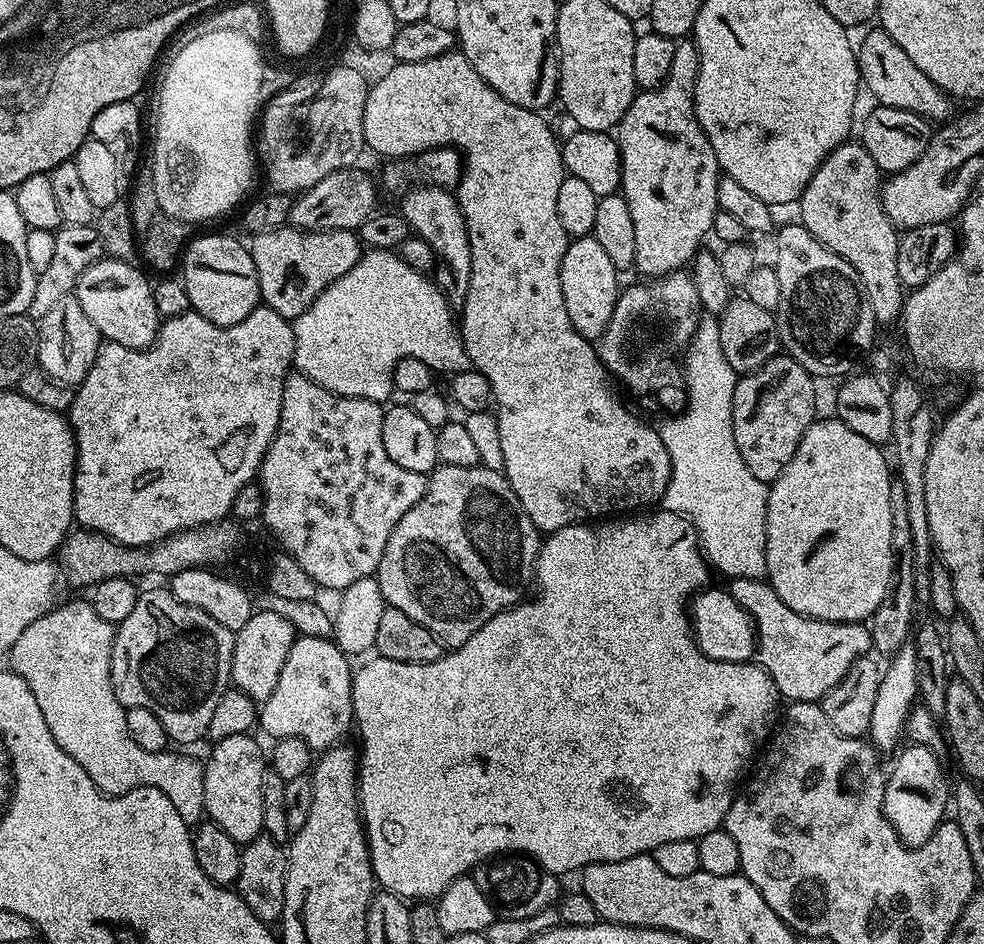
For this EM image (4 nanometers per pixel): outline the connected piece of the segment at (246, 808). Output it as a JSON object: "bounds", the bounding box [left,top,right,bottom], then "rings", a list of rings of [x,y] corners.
{"bounds":[204,732,266,846],"rings":[[[243,732],[242,734],[230,734],[230,738],[222,738],[211,745],[212,753],[204,764],[204,781],[206,782],[206,794],[204,795],[204,810],[207,819],[226,830],[235,844],[245,846],[256,836],[265,831],[262,812],[262,774],[266,767],[266,752],[260,749],[260,744],[255,740],[255,735]]]}

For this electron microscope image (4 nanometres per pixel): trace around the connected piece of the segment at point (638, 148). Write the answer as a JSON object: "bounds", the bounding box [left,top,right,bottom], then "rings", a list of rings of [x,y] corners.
{"bounds":[618,38,722,278],"rings":[[[685,38],[677,43],[674,50],[674,59],[670,62],[670,74],[657,86],[647,90],[637,91],[632,105],[626,110],[626,114],[618,125],[618,143],[620,146],[620,161],[622,162],[622,178],[620,186],[624,201],[630,206],[630,218],[634,222],[634,254],[636,255],[635,271],[641,272],[644,278],[659,278],[669,276],[672,272],[679,272],[691,261],[697,252],[701,251],[704,235],[707,237],[712,230],[712,223],[720,207],[719,204],[719,184],[722,177],[720,161],[716,159],[714,150],[702,130],[702,126],[696,117],[696,79],[700,69],[700,59],[695,43],[691,39]]]}

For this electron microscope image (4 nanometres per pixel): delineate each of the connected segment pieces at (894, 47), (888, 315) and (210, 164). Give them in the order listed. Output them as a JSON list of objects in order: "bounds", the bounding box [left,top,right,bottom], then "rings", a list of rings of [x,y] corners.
[{"bounds":[855,26,953,122],"rings":[[[879,26],[873,28],[873,32],[865,34],[864,41],[860,44],[860,52],[857,51],[855,57],[859,79],[863,87],[865,84],[869,94],[876,99],[875,103],[886,108],[916,112],[929,122],[947,121],[953,115],[953,101],[948,93],[934,86],[930,78],[926,78],[926,74],[922,74],[922,70],[918,70],[914,62],[910,62],[910,54],[906,54],[906,50],[902,50],[902,46],[898,46],[898,42],[894,42],[888,32]]]},{"bounds":[798,142,906,325],"rings":[[[841,142],[832,152],[827,153],[816,173],[808,178],[806,190],[800,193],[798,207],[800,207],[799,223],[817,240],[824,244],[834,254],[838,254],[850,266],[854,266],[856,278],[864,290],[864,297],[870,302],[870,310],[874,310],[877,325],[895,325],[904,309],[906,289],[898,278],[898,242],[901,233],[884,212],[881,196],[882,173],[880,167],[870,158],[870,154],[859,142]]]},{"bounds":[150,30,266,222],"rings":[[[234,30],[215,31],[205,34],[202,38],[194,38],[187,43],[182,50],[171,57],[168,69],[164,72],[164,81],[160,84],[160,105],[156,108],[156,137],[152,140],[152,157],[150,163],[153,168],[155,193],[158,194],[159,211],[165,216],[193,222],[192,220],[216,220],[224,216],[244,195],[252,184],[252,119],[257,119],[261,111],[263,82],[265,80],[266,68],[260,52],[256,49],[257,41],[245,35],[243,32]]]}]

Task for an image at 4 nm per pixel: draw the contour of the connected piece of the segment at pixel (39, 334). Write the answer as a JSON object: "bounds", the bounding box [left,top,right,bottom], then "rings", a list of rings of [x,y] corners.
{"bounds":[36,295,102,386],"rings":[[[76,295],[62,298],[40,319],[36,326],[36,364],[57,384],[78,386],[90,374],[102,343],[100,331],[86,318]]]}

